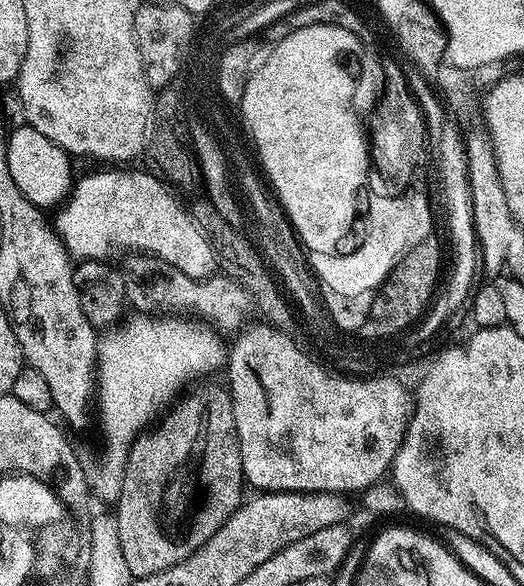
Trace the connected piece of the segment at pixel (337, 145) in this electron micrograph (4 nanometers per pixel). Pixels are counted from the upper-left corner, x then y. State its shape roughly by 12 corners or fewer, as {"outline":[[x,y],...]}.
{"outline":[[349,28],[294,30],[242,124],[309,253],[370,180],[346,114]]}

